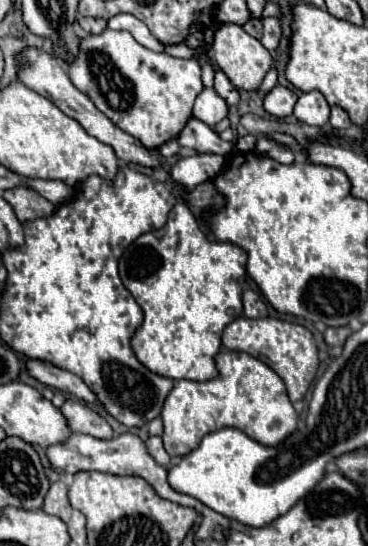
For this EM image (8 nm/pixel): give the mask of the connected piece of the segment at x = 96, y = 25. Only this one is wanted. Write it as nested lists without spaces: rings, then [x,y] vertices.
[[[79,18],[79,26],[89,34],[101,34],[107,28],[107,22],[103,18]]]

